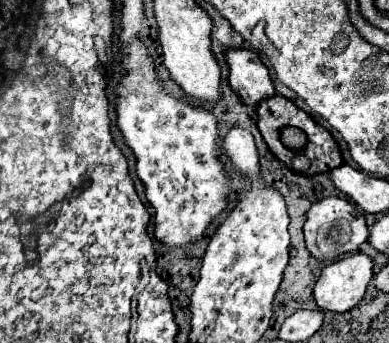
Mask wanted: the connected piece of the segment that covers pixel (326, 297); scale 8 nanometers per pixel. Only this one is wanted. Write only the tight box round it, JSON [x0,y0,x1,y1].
[313,253,373,313]

